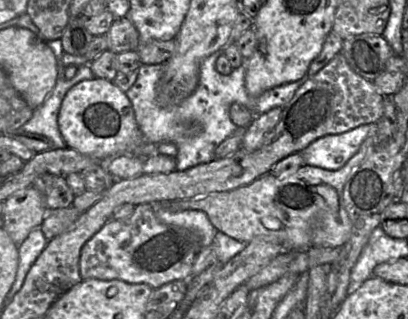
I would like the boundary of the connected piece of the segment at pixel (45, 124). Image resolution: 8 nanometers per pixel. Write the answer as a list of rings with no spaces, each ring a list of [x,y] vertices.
[[[61,39],[46,41],[53,51],[56,61],[58,76],[54,88],[48,94],[43,104],[34,110],[29,121],[21,128],[27,133],[41,134],[49,138],[54,149],[67,147],[58,127],[58,114],[61,103],[67,92],[78,82],[95,78],[89,65],[79,66],[71,79],[64,76],[64,65],[62,62],[63,47]]]

